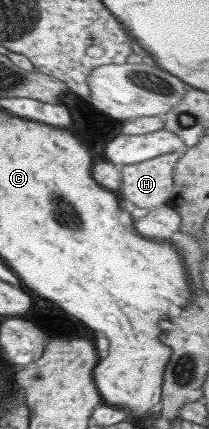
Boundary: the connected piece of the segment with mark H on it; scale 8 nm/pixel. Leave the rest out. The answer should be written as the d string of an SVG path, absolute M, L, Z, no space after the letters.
M172 152L121 167L120 199L131 200L140 208L153 209L171 201L175 186L172 172L180 154Z

